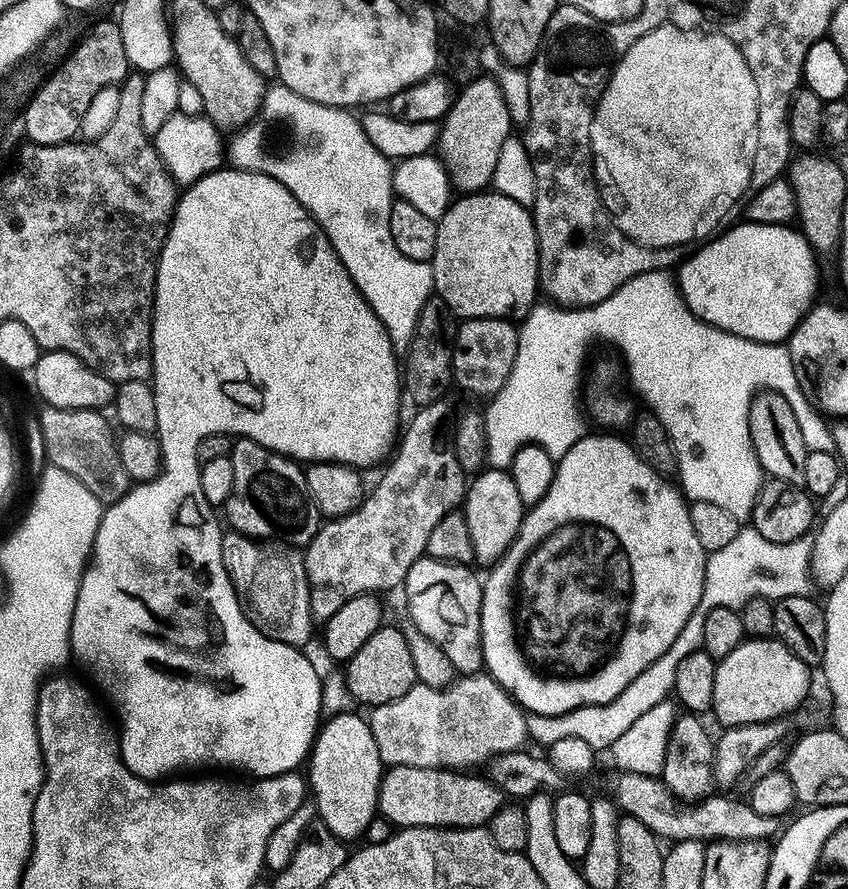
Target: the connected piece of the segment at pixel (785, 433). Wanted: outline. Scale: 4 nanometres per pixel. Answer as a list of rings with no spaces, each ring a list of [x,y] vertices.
[[[761,390],[756,393],[748,415],[750,438],[756,451],[755,463],[773,480],[803,485],[806,474],[806,458],[809,450],[803,441],[801,427],[795,422],[794,413],[780,391]]]

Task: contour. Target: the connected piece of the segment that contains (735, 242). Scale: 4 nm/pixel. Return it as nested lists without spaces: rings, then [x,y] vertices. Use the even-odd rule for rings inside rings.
[[[743,223],[701,243],[697,247],[701,248],[681,266],[674,279],[680,285],[688,309],[700,320],[735,336],[757,340],[759,344],[778,344],[787,341],[817,299],[816,287],[820,284],[820,272],[816,269],[818,256],[803,231],[796,229],[795,232],[788,224]]]

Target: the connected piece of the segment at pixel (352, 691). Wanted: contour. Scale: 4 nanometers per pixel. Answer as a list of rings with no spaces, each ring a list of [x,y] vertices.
[[[381,626],[374,634],[370,634],[370,639],[362,645],[362,650],[351,656],[342,668],[351,699],[356,704],[368,704],[369,709],[382,706],[386,702],[394,702],[394,698],[402,698],[406,690],[410,690],[418,683],[414,658],[410,658],[410,646],[403,631],[399,627],[397,629],[388,627]]]

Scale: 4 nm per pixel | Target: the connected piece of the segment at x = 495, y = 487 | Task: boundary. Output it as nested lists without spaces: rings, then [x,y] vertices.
[[[488,468],[481,471],[473,479],[477,480],[467,485],[466,495],[462,501],[466,526],[470,528],[470,542],[474,546],[474,557],[477,561],[481,560],[484,566],[495,564],[509,546],[517,543],[521,535],[526,504],[524,508],[520,488],[510,473],[511,471],[503,468]]]

